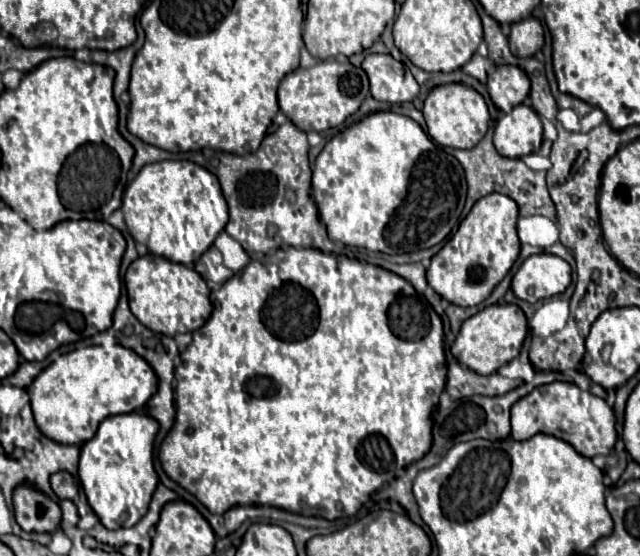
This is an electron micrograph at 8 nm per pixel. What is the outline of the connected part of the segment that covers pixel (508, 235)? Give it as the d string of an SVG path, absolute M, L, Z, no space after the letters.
M503 193L481 197L461 221L459 231L431 259L427 283L433 287L433 291L459 307L471 307L485 301L519 257L521 243L515 231L517 217L519 209L511 197Z

